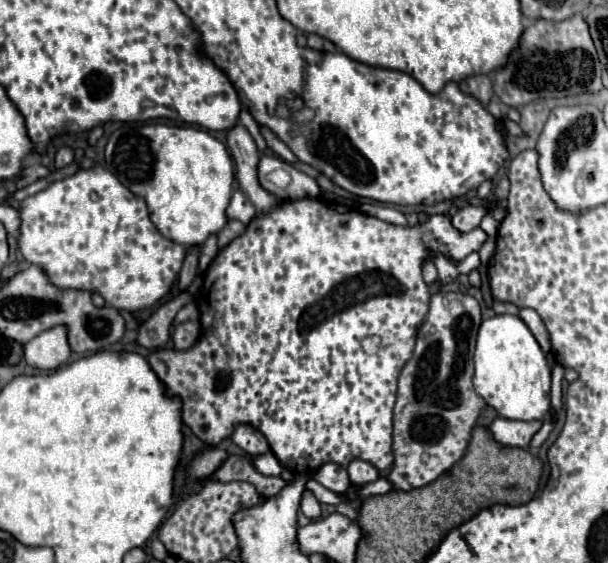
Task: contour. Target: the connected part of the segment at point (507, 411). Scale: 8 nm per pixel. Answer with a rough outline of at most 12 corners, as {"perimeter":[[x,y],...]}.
{"perimeter":[[513,314],[481,322],[477,394],[509,420],[541,420],[551,370]]}

